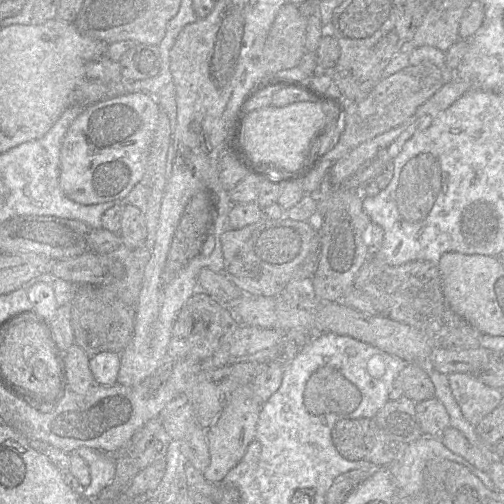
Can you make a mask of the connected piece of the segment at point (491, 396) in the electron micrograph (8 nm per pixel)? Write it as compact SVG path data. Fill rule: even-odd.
M474 373L449 374L448 383L463 417L473 426L503 402L501 389L487 386Z

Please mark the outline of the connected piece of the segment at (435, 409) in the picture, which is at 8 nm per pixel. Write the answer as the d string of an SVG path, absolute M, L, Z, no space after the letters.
M436 397L417 402L415 410L422 436L439 436L449 427L449 414Z

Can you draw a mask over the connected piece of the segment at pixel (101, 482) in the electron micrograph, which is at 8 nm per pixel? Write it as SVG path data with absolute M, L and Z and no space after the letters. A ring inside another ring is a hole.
M81 447L75 452L88 465L90 484L83 490L83 496L88 499L97 499L98 495L113 481L116 472L116 463L112 456L88 447Z

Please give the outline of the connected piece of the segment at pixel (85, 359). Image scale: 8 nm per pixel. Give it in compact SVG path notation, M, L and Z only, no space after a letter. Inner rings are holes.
M76 343L66 350L66 376L69 390L85 393L96 383L90 369L90 357Z

